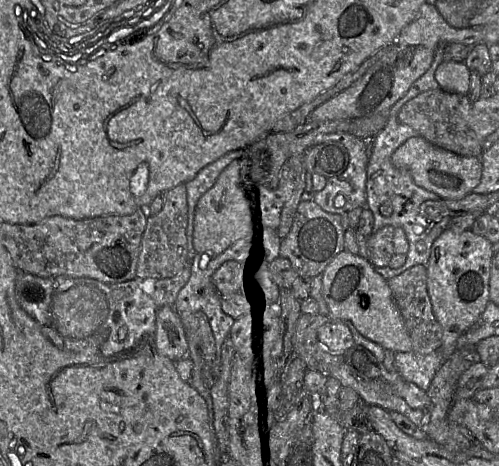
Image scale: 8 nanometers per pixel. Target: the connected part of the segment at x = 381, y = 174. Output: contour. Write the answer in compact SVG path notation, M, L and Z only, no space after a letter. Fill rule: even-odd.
M443 44L436 48L433 61L426 72L421 75L411 85L406 94L390 108L388 112L387 124L373 139L371 153L367 165L365 205L365 207L372 211L374 216L373 232L378 231L380 228L387 225L391 225L394 228L401 227L404 229L409 242L409 250L406 254L406 261L403 266L397 269L391 269L389 267L380 268L375 266L375 271L379 273L386 281L403 273L415 265L426 265L434 241L443 231L448 228L450 224L450 217L444 217L439 222L432 222L426 220L419 214L419 207L423 202L428 200L439 201L441 198L437 194L418 186L407 170L396 168L391 162L393 152L401 144L411 137L419 136L419 133L412 127L398 121L397 115L399 110L407 101L414 98L418 94L428 90L440 88L440 85L435 79L435 72L438 65L442 61L444 61ZM381 206L391 207L391 214L389 216L382 215L380 212Z

